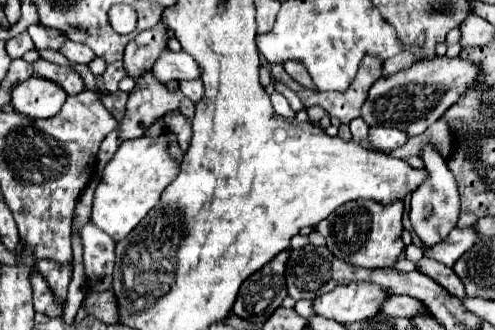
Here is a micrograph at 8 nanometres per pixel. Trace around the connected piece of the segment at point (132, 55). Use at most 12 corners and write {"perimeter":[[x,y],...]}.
{"perimeter":[[166,24],[138,34],[124,52],[124,70],[138,78],[166,50]]}

